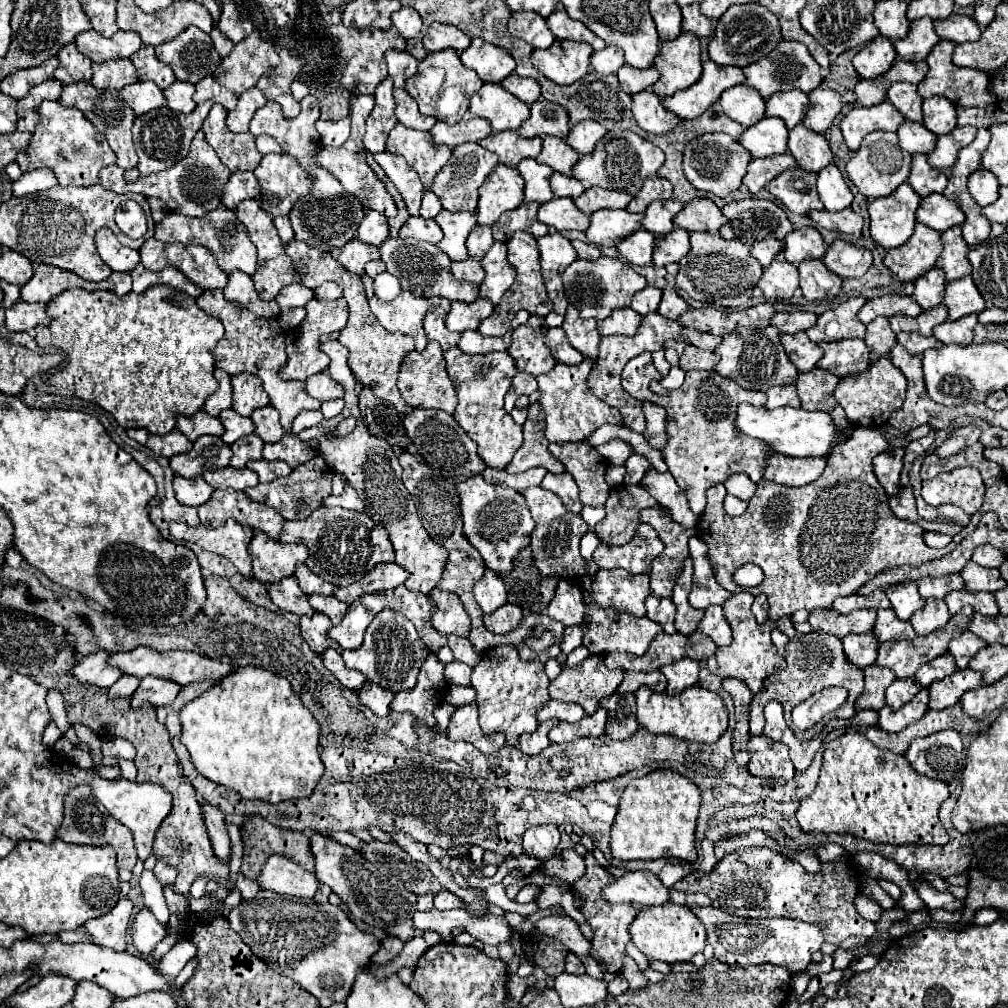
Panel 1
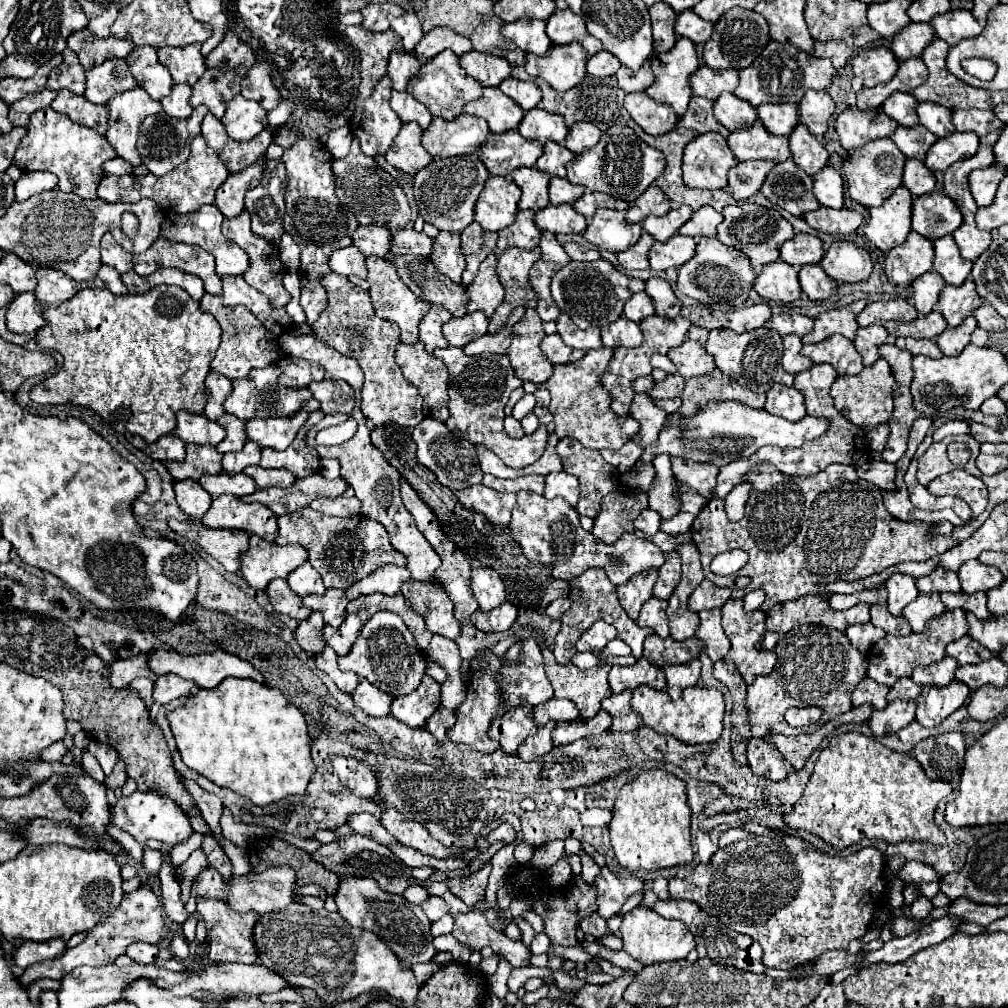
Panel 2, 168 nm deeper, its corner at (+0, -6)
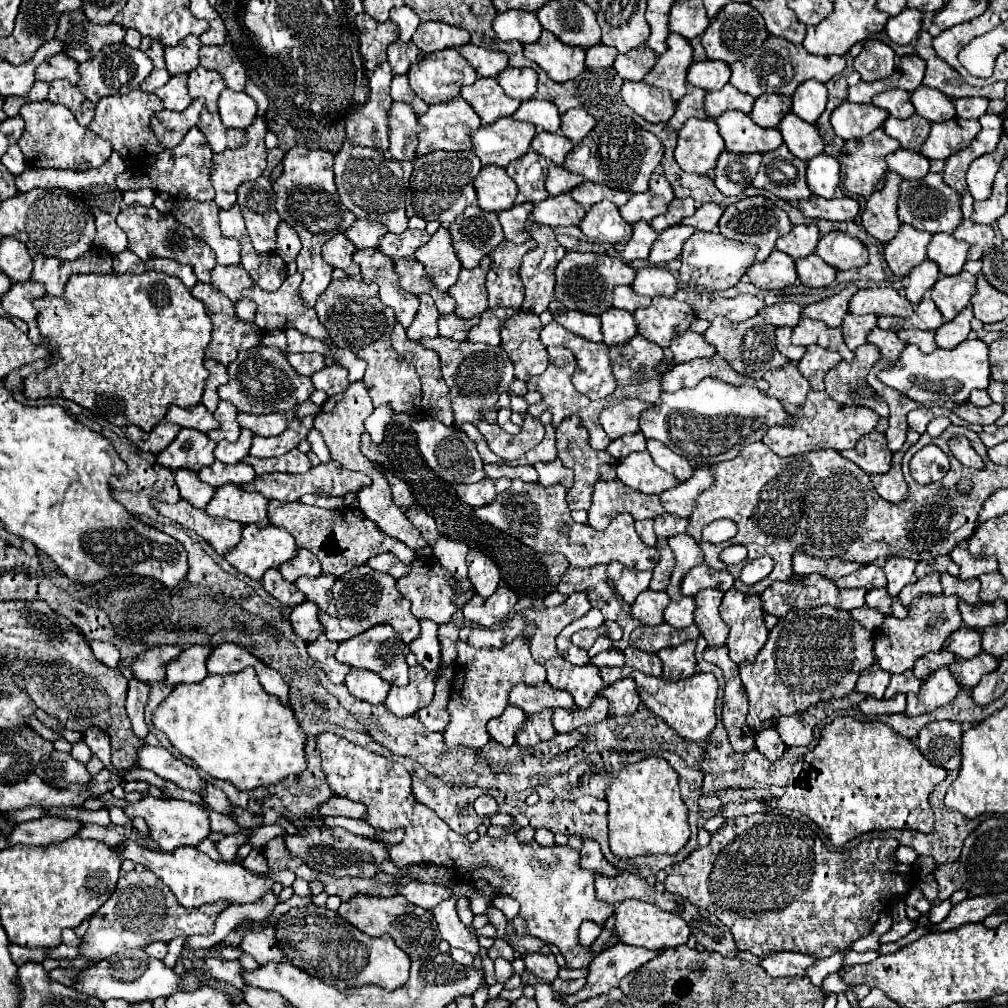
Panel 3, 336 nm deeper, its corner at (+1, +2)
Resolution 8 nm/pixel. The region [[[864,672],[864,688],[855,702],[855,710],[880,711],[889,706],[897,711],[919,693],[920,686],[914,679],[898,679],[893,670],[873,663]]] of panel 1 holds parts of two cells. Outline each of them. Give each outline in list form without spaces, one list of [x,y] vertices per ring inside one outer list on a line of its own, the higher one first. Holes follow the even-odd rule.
[[[875,663],[867,666],[862,672],[864,672],[864,688],[857,697],[855,710],[857,712],[862,712],[862,710],[880,711],[886,705],[885,690],[898,678],[893,670]]]
[[[898,679],[891,683],[885,690],[885,703],[892,711],[897,711],[901,706],[907,705],[919,693],[920,686],[914,679]]]

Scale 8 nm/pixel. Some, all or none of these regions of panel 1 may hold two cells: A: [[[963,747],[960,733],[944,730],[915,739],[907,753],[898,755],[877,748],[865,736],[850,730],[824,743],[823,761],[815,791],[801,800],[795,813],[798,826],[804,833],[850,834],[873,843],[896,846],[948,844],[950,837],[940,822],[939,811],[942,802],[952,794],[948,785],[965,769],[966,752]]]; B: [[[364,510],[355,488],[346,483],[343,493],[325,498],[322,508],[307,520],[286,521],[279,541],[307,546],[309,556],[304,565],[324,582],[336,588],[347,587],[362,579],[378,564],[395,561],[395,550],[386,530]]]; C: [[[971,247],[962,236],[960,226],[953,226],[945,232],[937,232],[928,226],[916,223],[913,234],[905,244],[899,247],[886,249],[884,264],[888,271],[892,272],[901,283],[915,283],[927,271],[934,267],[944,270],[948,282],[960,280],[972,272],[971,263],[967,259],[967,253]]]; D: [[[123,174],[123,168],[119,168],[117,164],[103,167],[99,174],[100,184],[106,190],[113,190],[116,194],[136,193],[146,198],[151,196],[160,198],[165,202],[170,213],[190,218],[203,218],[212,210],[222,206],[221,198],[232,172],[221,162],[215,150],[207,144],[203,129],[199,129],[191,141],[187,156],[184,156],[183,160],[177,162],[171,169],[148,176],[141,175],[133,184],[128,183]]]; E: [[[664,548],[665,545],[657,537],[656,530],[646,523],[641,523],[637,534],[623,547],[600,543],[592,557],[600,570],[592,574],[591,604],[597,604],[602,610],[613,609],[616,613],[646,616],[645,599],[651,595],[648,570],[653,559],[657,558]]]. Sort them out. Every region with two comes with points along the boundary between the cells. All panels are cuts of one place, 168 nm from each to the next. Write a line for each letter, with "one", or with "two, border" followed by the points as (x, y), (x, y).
A: two, border (904, 754), (906, 759), (920, 773), (943, 781), (947, 785)
B: two, border (324, 505), (340, 506), (363, 512)
C: two, border (941, 233), (942, 250), (935, 262), (936, 266)
D: one
E: two, border (600, 569), (621, 568), (631, 574), (647, 573)

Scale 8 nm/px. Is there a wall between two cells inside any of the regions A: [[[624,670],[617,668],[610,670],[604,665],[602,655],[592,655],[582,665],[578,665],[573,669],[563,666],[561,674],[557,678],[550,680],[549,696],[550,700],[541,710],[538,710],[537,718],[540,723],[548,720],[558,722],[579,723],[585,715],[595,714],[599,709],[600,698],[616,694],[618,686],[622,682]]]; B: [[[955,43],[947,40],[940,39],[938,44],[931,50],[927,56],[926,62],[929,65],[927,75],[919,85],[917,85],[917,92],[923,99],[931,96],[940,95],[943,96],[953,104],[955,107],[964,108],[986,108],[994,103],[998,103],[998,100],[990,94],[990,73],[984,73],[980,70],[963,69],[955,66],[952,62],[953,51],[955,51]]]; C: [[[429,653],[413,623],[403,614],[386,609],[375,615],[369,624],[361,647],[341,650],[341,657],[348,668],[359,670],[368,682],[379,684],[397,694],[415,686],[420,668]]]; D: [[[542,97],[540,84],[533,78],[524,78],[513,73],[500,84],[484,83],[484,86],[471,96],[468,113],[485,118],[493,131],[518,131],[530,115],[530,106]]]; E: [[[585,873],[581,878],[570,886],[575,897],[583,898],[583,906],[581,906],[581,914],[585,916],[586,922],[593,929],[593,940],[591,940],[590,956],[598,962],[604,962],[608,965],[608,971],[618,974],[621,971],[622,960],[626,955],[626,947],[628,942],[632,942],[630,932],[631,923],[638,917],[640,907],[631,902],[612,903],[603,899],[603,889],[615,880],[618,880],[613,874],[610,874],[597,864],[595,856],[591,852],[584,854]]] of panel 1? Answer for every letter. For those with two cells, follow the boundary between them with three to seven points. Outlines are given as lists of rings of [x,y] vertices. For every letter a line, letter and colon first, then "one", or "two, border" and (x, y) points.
A: two, border (550, 699), (577, 703), (586, 714)
B: one
C: one
D: two, border (500, 83), (514, 95), (529, 106)
E: one

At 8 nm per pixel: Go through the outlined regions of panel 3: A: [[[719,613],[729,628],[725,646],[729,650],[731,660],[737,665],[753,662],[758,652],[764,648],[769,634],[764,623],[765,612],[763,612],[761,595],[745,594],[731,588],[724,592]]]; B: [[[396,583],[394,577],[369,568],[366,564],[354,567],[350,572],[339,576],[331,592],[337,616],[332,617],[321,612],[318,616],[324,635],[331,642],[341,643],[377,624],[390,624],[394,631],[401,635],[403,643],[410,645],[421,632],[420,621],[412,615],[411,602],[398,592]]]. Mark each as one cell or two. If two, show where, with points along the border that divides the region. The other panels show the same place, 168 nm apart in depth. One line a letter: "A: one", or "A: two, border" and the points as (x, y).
A: one
B: one

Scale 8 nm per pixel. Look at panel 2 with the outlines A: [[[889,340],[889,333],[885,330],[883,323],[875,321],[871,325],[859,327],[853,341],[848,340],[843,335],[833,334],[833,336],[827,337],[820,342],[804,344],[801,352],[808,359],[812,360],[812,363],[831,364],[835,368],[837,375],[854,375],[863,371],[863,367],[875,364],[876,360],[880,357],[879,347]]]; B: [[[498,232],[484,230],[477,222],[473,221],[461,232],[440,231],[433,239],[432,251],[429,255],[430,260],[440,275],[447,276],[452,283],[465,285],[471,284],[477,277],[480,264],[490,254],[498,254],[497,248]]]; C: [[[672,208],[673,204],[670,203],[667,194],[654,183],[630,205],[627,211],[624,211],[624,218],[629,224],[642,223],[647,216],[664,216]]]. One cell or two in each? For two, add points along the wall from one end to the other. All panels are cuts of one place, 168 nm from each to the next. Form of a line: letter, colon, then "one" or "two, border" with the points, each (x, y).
A: two, border (852, 341), (852, 346), (864, 366)
B: two, border (460, 232), (459, 247), (465, 263), (461, 273), (462, 284)
C: one

